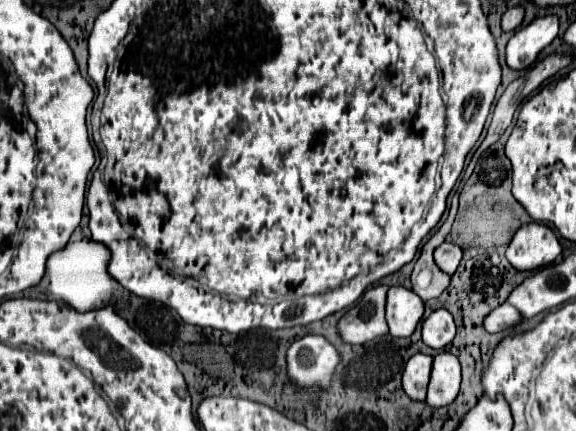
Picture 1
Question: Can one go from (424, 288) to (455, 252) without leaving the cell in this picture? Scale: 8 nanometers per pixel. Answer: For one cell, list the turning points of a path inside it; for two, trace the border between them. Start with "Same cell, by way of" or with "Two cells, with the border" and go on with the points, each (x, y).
Two cells, with the border (445, 241), (435, 248), (434, 261), (443, 272), (451, 275)

